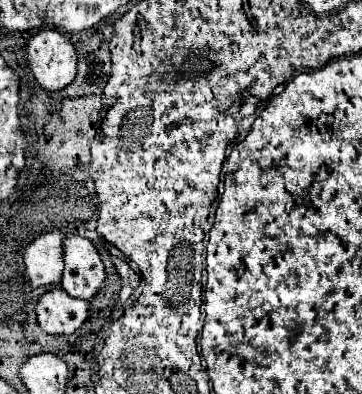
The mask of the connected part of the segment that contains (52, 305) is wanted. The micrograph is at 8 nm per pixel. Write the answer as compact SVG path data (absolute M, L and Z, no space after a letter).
M65 289L45 293L37 303L37 321L51 335L71 335L89 319L89 301L71 297Z

